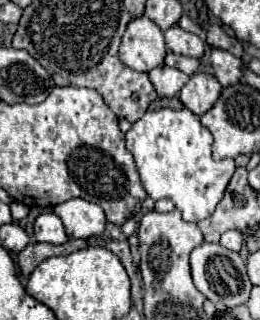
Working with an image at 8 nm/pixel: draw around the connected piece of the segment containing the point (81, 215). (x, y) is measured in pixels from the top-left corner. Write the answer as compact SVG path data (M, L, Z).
M71 198L63 204L57 204L53 212L63 220L69 238L85 240L91 236L101 236L107 226L107 218L101 206L81 198Z

